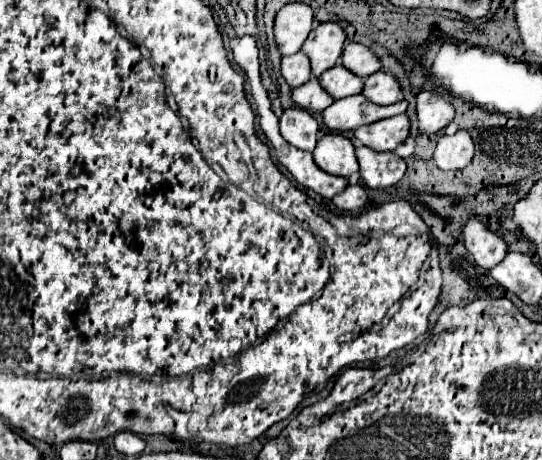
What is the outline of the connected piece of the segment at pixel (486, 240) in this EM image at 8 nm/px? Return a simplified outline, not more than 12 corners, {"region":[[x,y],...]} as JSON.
{"region":[[480,221],[464,225],[464,245],[484,269],[508,253],[504,239]]}

